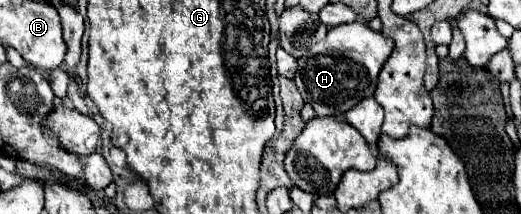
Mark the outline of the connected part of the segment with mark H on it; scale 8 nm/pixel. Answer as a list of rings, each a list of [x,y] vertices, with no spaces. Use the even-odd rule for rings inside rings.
[[[343,23],[329,29],[327,37],[315,43],[309,49],[307,57],[299,59],[299,73],[295,73],[293,79],[305,103],[309,103],[317,111],[317,115],[341,117],[347,109],[355,107],[357,101],[375,93],[377,75],[391,55],[393,47],[395,45],[389,41],[389,37],[383,37],[381,33],[369,29],[367,23]]]

